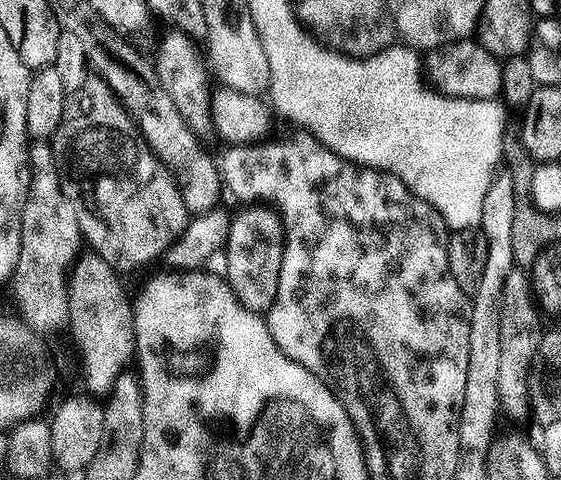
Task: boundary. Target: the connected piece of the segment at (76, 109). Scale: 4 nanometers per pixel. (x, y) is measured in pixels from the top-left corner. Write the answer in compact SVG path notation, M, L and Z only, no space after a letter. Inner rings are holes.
M89 75L66 100L59 127L51 138L59 187L75 211L84 244L98 253L115 271L137 269L155 257L160 258L180 239L191 214L181 198L177 178L162 165L149 144L137 131L121 100L100 77Z

